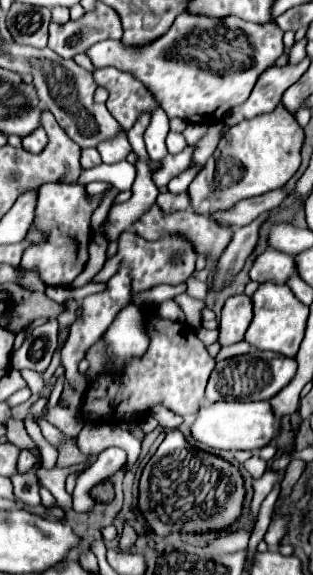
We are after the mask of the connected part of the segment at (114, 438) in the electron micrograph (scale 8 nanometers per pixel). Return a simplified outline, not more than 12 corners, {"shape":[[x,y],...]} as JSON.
{"shape":[[86,423],[76,437],[82,455],[106,447],[128,453],[128,467],[140,455],[140,441],[122,427]]}

